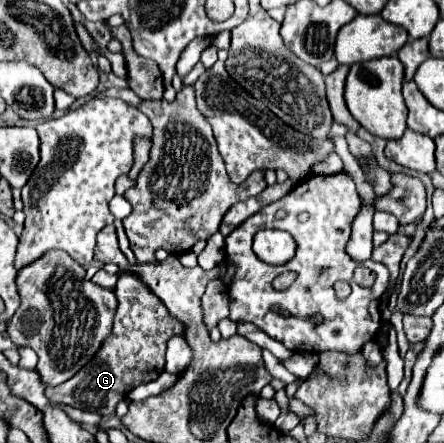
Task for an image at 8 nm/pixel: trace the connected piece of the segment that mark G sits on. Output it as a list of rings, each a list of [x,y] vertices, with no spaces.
[[[121,273],[115,287],[119,307],[115,313],[115,325],[109,339],[97,351],[97,355],[63,385],[47,385],[45,395],[53,403],[65,403],[71,407],[87,409],[99,415],[113,415],[121,399],[141,383],[149,383],[165,369],[165,347],[169,337],[183,335],[183,323],[169,315],[159,297],[155,297],[147,285],[135,275]]]

